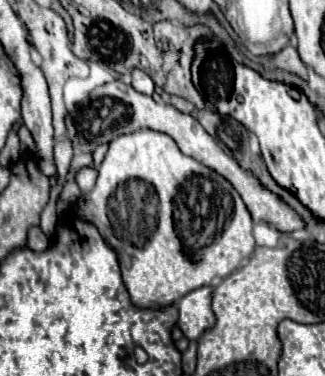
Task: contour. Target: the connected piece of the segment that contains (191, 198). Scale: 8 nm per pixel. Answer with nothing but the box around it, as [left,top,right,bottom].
[76,130,256,308]

